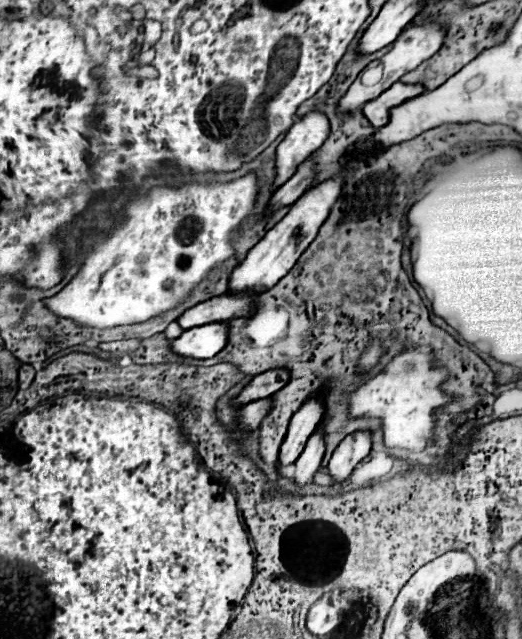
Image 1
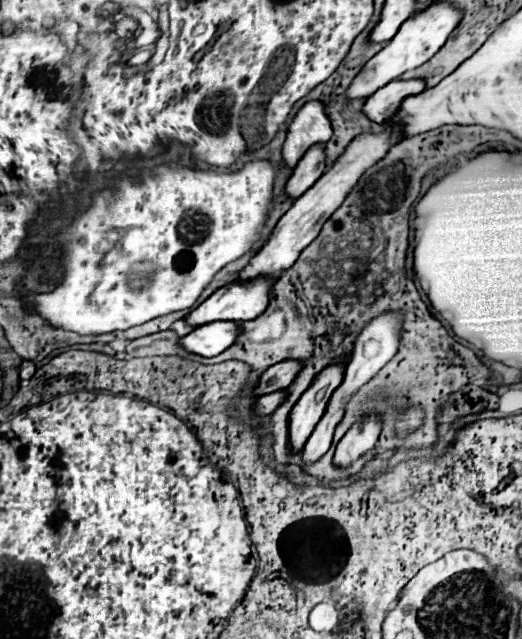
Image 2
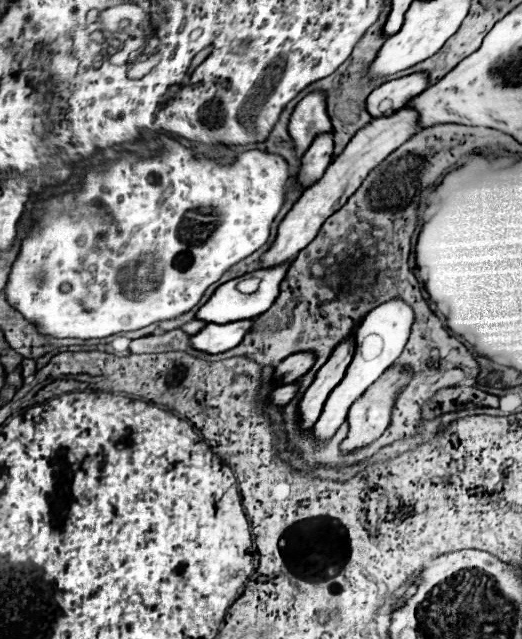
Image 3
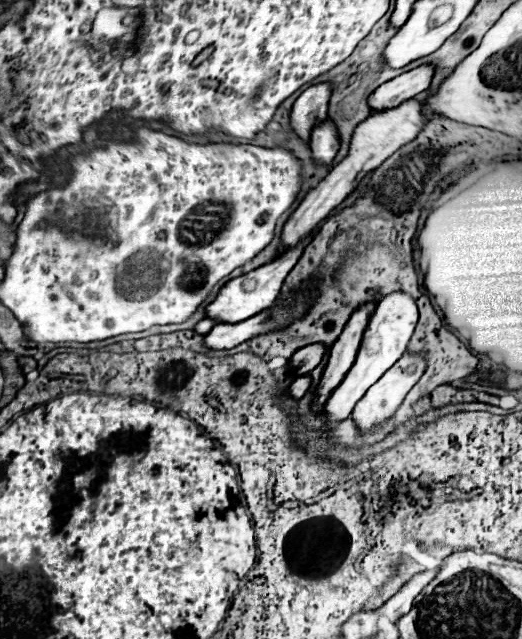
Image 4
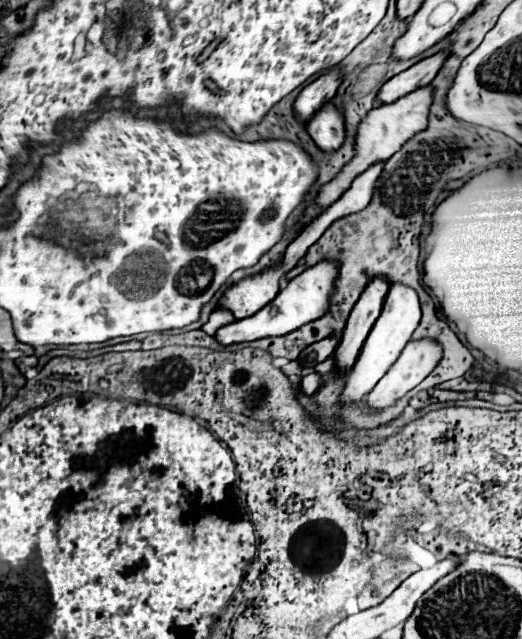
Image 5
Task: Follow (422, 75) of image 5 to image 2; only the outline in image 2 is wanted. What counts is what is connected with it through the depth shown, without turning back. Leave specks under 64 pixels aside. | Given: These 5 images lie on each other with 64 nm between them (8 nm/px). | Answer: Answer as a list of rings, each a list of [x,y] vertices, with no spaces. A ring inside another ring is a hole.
[[[422,78],[392,80],[392,82],[388,82],[388,86],[382,86],[380,90],[376,90],[376,94],[372,94],[366,100],[364,112],[376,124],[390,120],[396,114],[396,110],[400,108],[404,98],[420,94],[424,90],[426,90],[426,84],[424,84]]]

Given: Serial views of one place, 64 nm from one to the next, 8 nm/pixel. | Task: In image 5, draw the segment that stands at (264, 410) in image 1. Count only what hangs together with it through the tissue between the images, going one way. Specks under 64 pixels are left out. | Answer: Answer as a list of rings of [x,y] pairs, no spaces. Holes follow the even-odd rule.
[[[310,372],[310,374],[306,374],[306,376],[302,378],[302,382],[300,382],[300,392],[310,396],[310,394],[314,394],[320,386],[322,386],[322,376],[316,374],[316,372]]]

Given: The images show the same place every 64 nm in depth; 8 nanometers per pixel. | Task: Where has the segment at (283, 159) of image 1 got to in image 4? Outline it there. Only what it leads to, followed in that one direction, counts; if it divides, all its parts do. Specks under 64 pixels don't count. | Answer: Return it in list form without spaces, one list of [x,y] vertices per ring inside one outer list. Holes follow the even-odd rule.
[[[322,82],[322,84],[314,84],[314,86],[306,88],[296,98],[296,102],[292,106],[290,122],[292,122],[292,128],[296,130],[296,134],[302,140],[308,140],[310,138],[310,130],[316,124],[320,124],[322,120],[326,120],[330,94],[332,94],[332,84],[330,82]]]

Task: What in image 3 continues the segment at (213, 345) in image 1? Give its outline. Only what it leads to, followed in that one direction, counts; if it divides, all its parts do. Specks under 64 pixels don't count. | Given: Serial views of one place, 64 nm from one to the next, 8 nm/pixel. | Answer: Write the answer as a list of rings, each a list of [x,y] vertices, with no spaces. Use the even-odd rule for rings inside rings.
[[[254,318],[240,320],[240,322],[228,322],[228,324],[208,324],[202,332],[192,336],[192,346],[208,354],[226,352],[238,346],[244,340],[244,334],[252,330],[252,326],[254,326]]]

